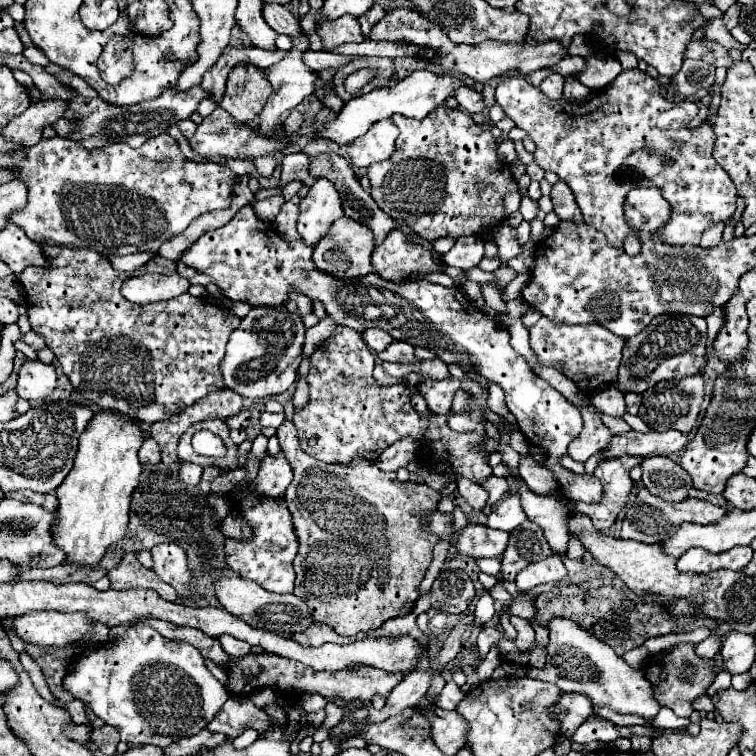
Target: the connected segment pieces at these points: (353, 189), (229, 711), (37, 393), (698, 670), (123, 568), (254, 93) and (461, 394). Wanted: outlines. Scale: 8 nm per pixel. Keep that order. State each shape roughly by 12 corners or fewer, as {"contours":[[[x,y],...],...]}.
{"contours":[[[337,153],[311,159],[309,175],[333,181],[343,213],[365,223],[377,245],[398,228]],[[229,697],[207,725],[235,739],[247,727],[265,733],[271,719],[249,697]],[[25,359],[17,395],[27,401],[49,399],[55,367]],[[677,643],[645,661],[661,707],[679,717],[715,679],[715,661],[695,643]],[[135,553],[107,573],[111,589],[147,587],[177,601],[171,585],[145,569]],[[239,65],[227,79],[221,107],[247,125],[271,87],[265,73]],[[457,391],[453,399],[453,413],[469,407],[470,399],[465,391]]]}

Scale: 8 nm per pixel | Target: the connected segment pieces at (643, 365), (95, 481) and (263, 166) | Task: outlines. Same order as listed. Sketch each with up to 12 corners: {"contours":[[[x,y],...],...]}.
{"contours":[[[669,313],[625,341],[617,389],[705,365],[707,323]],[[93,415],[57,487],[55,543],[97,565],[123,539],[147,433]],[[272,156],[252,162],[258,173],[270,177],[278,165]]]}

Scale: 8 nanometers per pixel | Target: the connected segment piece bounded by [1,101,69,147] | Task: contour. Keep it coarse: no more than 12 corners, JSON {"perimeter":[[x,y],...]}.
{"perimeter":[[37,101],[9,121],[7,141],[33,147],[67,101]]}

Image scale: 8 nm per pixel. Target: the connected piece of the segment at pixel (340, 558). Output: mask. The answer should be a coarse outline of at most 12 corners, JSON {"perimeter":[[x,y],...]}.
{"perimeter":[[373,461],[293,467],[295,595],[339,635],[413,611],[441,495]]}

